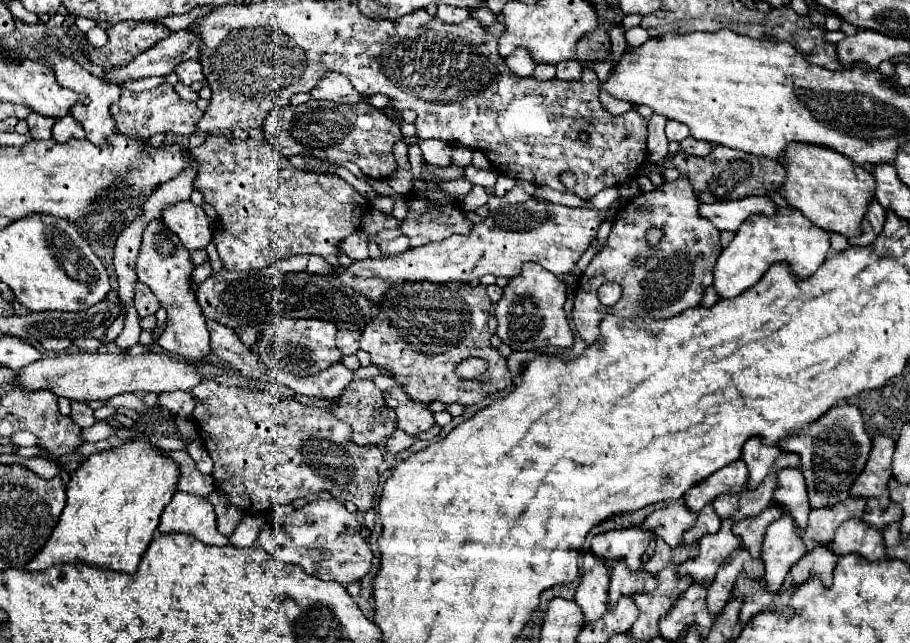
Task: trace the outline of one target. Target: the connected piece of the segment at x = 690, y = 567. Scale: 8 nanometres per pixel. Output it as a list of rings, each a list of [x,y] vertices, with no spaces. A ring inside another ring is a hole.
[[[724,519],[722,527],[716,535],[704,535],[700,539],[698,557],[680,565],[678,575],[692,575],[694,583],[708,587],[718,571],[718,567],[732,555],[732,551],[740,549],[740,539],[732,533],[732,521]]]

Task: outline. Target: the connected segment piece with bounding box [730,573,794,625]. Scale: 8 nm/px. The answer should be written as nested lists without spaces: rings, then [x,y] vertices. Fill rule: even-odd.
[[[744,573],[738,575],[736,587],[732,589],[730,599],[742,599],[742,609],[740,609],[740,625],[746,625],[754,615],[760,611],[776,611],[776,613],[786,613],[788,601],[792,599],[794,591],[782,591],[782,593],[768,593],[764,589],[762,579],[760,581],[750,581]]]

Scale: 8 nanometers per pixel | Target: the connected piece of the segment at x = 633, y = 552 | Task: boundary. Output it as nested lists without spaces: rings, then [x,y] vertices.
[[[642,527],[608,531],[592,537],[592,553],[598,559],[604,559],[608,565],[612,561],[624,561],[628,569],[640,569],[642,555],[648,549],[650,539],[652,533],[644,531]]]

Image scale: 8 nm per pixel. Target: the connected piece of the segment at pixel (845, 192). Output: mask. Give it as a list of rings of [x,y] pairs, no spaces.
[[[792,143],[788,147],[784,167],[786,183],[778,189],[778,193],[788,201],[790,207],[802,211],[814,225],[824,231],[834,231],[844,237],[860,235],[864,211],[868,211],[868,203],[874,199],[876,191],[876,183],[872,183],[870,171],[854,167],[848,157],[832,149],[804,143]]]

